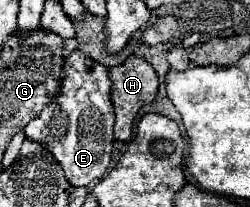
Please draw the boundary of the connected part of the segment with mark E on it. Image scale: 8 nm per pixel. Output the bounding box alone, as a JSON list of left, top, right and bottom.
[25,50,115,186]

